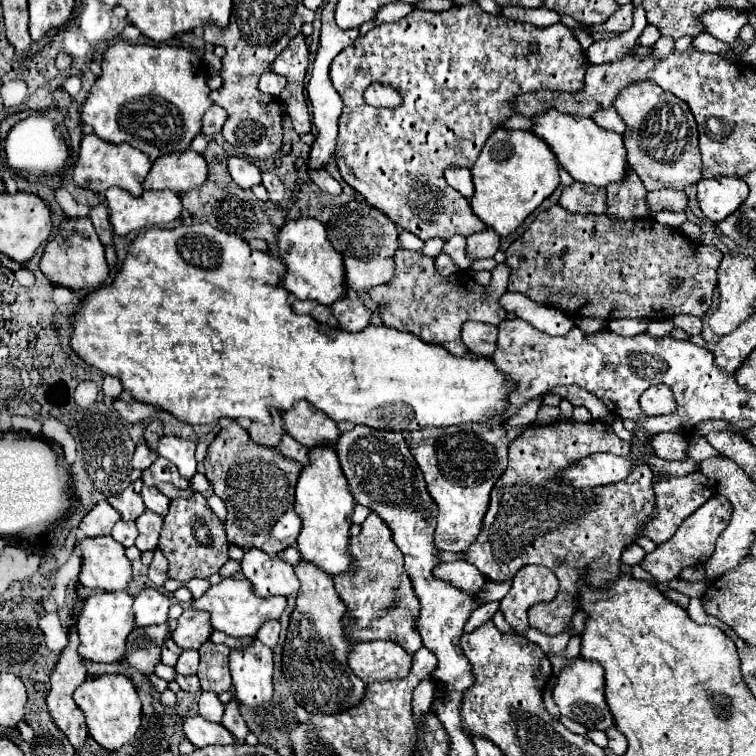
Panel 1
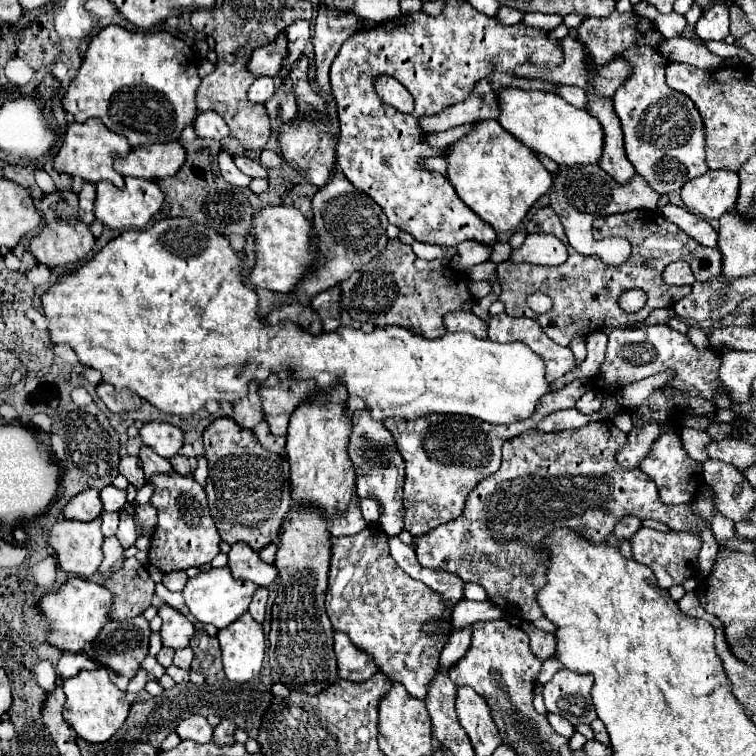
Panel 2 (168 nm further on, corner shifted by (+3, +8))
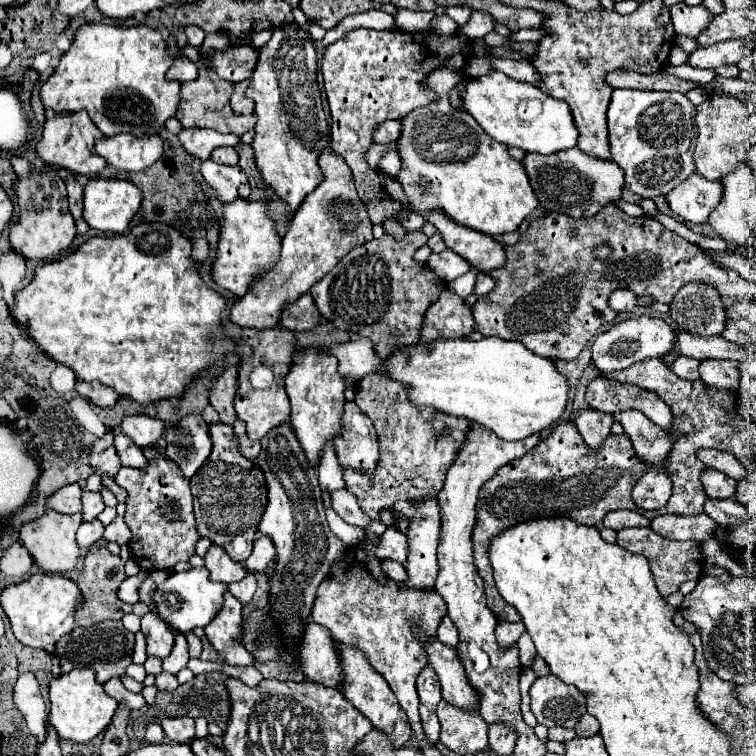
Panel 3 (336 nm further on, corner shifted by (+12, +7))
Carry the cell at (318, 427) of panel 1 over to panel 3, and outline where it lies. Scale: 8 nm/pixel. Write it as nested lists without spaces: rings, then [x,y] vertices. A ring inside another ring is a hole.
[[[274,326],[266,330],[244,328],[242,342],[250,344],[254,350],[252,360],[244,360],[238,372],[238,392],[234,408],[240,420],[248,426],[248,436],[252,440],[262,440],[272,428],[280,426],[290,416],[290,402],[284,390],[284,378],[292,368],[296,348],[296,334],[284,326]]]

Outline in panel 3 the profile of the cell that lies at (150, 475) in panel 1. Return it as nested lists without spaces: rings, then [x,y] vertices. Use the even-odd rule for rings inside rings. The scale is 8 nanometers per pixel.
[[[118,434],[116,440],[114,440],[114,444],[116,444],[118,456],[120,456],[120,460],[122,460],[124,466],[138,468],[138,470],[142,470],[142,468],[148,466],[148,458],[144,456],[144,452],[140,448],[136,448],[136,444],[132,444],[132,440],[128,440],[124,434]]]

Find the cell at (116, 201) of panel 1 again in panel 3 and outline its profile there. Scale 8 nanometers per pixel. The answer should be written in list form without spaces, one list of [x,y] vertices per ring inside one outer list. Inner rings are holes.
[[[90,178],[84,186],[84,220],[90,228],[102,232],[124,234],[128,230],[130,220],[138,212],[142,202],[142,192],[136,184],[126,180],[104,180],[104,178]]]

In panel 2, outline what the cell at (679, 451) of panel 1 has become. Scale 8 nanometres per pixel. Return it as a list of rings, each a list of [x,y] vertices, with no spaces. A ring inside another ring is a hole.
[[[681,429],[681,443],[687,455],[699,463],[707,461],[707,445],[713,443],[707,431],[695,431],[695,429]]]

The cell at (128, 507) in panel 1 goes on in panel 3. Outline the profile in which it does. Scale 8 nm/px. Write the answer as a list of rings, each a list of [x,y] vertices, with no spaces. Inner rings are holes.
[[[84,490],[82,492],[82,514],[84,520],[94,520],[102,510],[104,510],[104,500],[100,496],[100,492],[92,492],[92,490]]]

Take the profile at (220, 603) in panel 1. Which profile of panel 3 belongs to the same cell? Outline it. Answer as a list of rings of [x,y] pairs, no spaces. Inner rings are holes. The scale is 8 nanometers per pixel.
[[[190,568],[188,572],[174,572],[170,578],[156,586],[154,602],[158,606],[158,614],[178,632],[190,632],[198,626],[208,626],[216,614],[222,610],[224,604],[224,592],[228,590],[228,584],[216,584],[210,580],[208,568]]]

